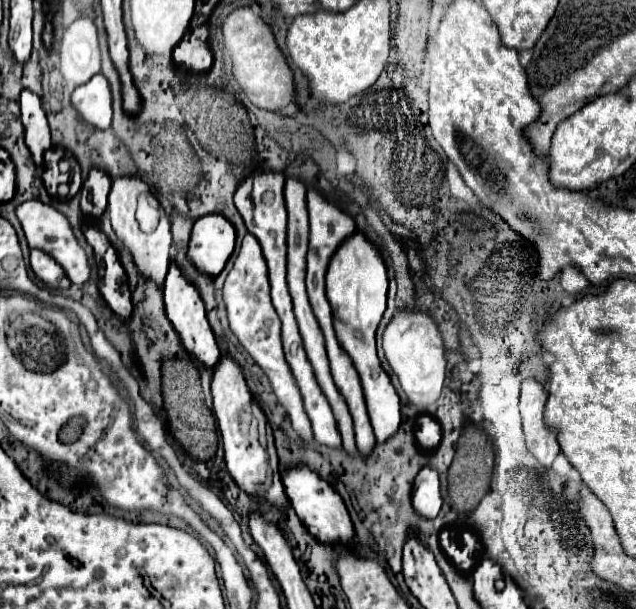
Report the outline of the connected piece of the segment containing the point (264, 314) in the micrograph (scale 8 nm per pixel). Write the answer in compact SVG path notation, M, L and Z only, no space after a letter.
M246 233L244 241L242 241L242 247L240 247L240 253L238 253L238 257L234 261L234 267L226 277L224 303L226 303L226 311L228 311L228 319L230 319L230 329L240 339L242 347L264 369L264 373L270 379L270 385L272 385L278 401L288 411L296 433L304 441L312 441L314 435L312 435L312 429L310 429L310 419L306 417L298 385L294 381L294 375L292 375L286 359L284 359L282 341L280 341L280 319L278 319L278 313L274 311L272 301L270 301L270 285L268 285L266 261L264 261L262 249L258 245L258 239L254 235L250 235L250 233Z

